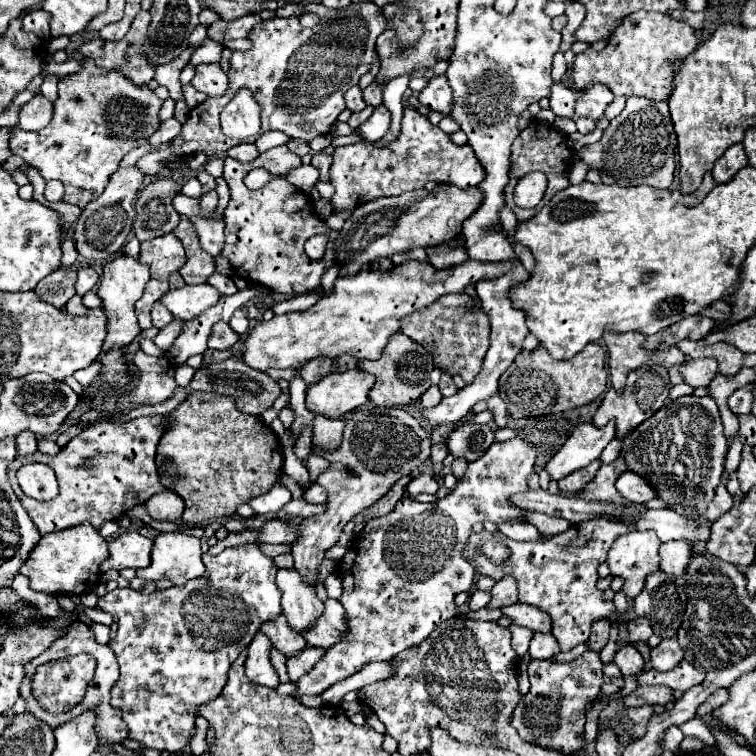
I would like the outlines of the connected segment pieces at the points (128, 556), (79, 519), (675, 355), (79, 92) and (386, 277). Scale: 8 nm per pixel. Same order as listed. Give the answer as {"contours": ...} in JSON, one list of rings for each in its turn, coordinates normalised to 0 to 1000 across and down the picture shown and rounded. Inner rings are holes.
{"contours":[[[[161,704],[146,717],[146,738],[138,741],[132,757],[161,751],[193,751],[198,746],[201,720],[183,704]]],[[[196,550],[180,553],[164,561],[151,558],[127,558],[103,577],[98,577],[90,590],[79,595],[74,603],[61,603],[45,598],[42,603],[21,603],[21,608],[11,616],[13,640],[26,659],[29,669],[37,675],[42,690],[53,701],[53,706],[66,706],[74,701],[85,701],[116,688],[124,698],[132,698],[143,688],[156,688],[172,672],[190,667],[198,656],[212,651],[217,643],[212,640],[204,603],[206,590],[222,563],[220,550]],[[34,611],[56,611],[74,624],[79,653],[66,664],[50,664],[37,659],[21,635],[21,624]]],[[[828,439],[828,442],[799,442],[799,455],[804,458],[804,484],[807,484],[807,497],[810,497],[810,513],[823,521],[828,497],[836,489],[844,487],[860,487],[860,484],[878,484],[886,489],[889,484],[897,484],[907,476],[907,471],[897,460],[886,460],[881,466],[857,466],[849,452],[854,444],[847,444],[844,439]]],[[[111,77],[108,95],[79,103],[69,161],[48,175],[32,175],[29,169],[19,167],[13,175],[13,198],[16,204],[34,212],[42,222],[48,222],[58,238],[79,238],[85,243],[85,267],[111,275],[116,265],[124,265],[138,254],[146,233],[156,225],[156,214],[161,212],[161,206],[180,193],[190,193],[196,188],[196,180],[206,175],[206,169],[212,167],[212,140],[214,132],[196,114],[183,116],[159,95],[138,95],[135,90],[127,90],[127,85],[122,85],[122,77]]],[[[540,344],[511,360],[479,357],[471,365],[447,365],[442,381],[434,389],[426,389],[407,410],[381,413],[376,418],[362,418],[354,426],[341,426],[323,452],[320,476],[341,492],[352,492],[354,487],[397,489],[418,471],[447,474],[463,468],[474,476],[497,476],[505,471],[503,466],[508,463],[513,444],[526,439],[532,418],[563,407],[587,389],[614,386],[616,378],[630,376],[632,370],[664,365],[669,354],[672,349],[616,344],[608,354],[577,360],[571,357],[571,349]]]]}

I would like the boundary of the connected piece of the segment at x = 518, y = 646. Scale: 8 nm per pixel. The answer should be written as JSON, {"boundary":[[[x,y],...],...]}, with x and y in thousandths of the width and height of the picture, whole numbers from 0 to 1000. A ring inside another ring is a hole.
{"boundary":[[[683,825],[675,828],[675,836],[677,836],[677,857],[683,860],[685,868],[693,868],[698,862],[698,852],[701,852],[706,836],[698,833],[698,831],[683,828]]]}

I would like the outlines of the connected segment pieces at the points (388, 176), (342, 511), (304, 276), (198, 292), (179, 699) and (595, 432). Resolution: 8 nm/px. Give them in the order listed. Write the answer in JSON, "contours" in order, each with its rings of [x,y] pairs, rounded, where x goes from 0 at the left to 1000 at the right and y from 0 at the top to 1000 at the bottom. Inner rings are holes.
{"contours":[[[[537,143],[529,180],[513,196],[497,196],[492,188],[471,188],[444,196],[437,220],[437,241],[444,254],[437,267],[442,278],[460,278],[500,259],[529,259],[540,251],[561,249],[569,238],[579,243],[601,243],[606,249],[624,249],[632,246],[640,233],[643,225],[619,190],[598,190],[595,183],[579,167],[569,164],[563,153],[548,143]]],[[[492,540],[458,550],[458,566],[447,595],[418,598],[437,611],[418,635],[434,651],[431,677],[399,688],[399,712],[386,720],[389,751],[405,772],[418,775],[431,728],[447,717],[458,690],[503,661],[524,635],[537,627],[548,627],[569,606],[569,590],[569,571],[550,569],[550,553],[532,540]]],[[[378,193],[357,196],[333,214],[315,214],[310,209],[296,212],[296,238],[304,249],[304,270],[296,280],[296,331],[294,339],[304,344],[312,365],[354,378],[370,389],[405,389],[423,381],[426,362],[442,349],[442,320],[447,307],[434,302],[415,280],[413,265],[378,238],[381,228],[394,222],[397,206],[384,201]],[[336,222],[352,222],[360,238],[344,251],[328,251],[323,246],[323,233]],[[415,310],[434,310],[437,320],[429,344],[410,344],[402,333],[402,320]]],[[[262,376],[262,378],[241,378],[241,381],[225,381],[212,394],[212,402],[228,413],[235,423],[254,423],[278,402],[286,402],[291,397],[291,386],[278,376]]],[[[323,720],[323,722],[299,725],[299,728],[291,730],[288,735],[270,733],[267,741],[270,741],[270,749],[272,749],[270,762],[265,762],[265,765],[259,765],[259,767],[251,767],[251,770],[243,772],[243,775],[228,775],[228,778],[222,778],[222,780],[206,780],[204,786],[190,786],[190,783],[183,783],[183,780],[175,780],[175,778],[153,778],[151,783],[143,783],[138,791],[132,791],[132,796],[130,796],[130,802],[132,802],[138,810],[148,812],[148,815],[153,817],[153,825],[156,825],[153,844],[146,847],[146,852],[143,852],[143,854],[151,860],[151,865],[153,865],[153,870],[156,870],[156,878],[159,878],[159,897],[156,897],[156,902],[153,902],[151,910],[148,910],[148,926],[146,926],[146,931],[161,939],[164,955],[167,955],[169,963],[172,963],[172,976],[175,976],[175,979],[188,981],[193,989],[220,992],[220,995],[225,995],[225,997],[238,995],[238,992],[249,984],[249,979],[254,976],[254,966],[257,966],[257,942],[259,942],[259,937],[262,937],[265,931],[280,926],[283,921],[288,921],[288,918],[294,915],[294,910],[296,910],[299,902],[302,902],[302,886],[304,886],[307,876],[317,868],[317,860],[323,860],[323,857],[333,849],[336,839],[344,833],[344,828],[347,828],[349,823],[362,820],[362,817],[373,810],[373,804],[370,804],[370,788],[373,788],[373,783],[370,783],[368,775],[365,775],[365,757],[368,757],[368,751],[365,751],[362,741],[354,738],[354,735],[344,728],[344,720]]],[[[767,561],[749,582],[749,587],[722,614],[728,635],[741,635],[794,606],[804,585],[812,582],[812,574],[812,561],[802,561],[799,566],[788,566],[786,561]]]]}

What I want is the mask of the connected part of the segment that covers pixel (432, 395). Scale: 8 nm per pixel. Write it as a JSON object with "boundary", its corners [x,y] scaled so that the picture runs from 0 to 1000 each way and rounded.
{"boundary":[[[569,511],[569,513],[561,519],[561,524],[556,526],[556,534],[558,534],[561,540],[569,540],[569,537],[582,534],[585,526],[587,526],[587,524],[585,524],[585,519],[579,516],[579,511]]]}

